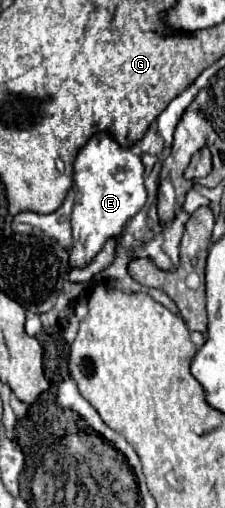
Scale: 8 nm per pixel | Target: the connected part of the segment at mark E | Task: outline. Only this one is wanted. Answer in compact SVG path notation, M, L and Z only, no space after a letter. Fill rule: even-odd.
M108 133L92 137L78 153L74 161L74 185L76 203L72 211L72 247L70 247L70 269L86 267L104 247L110 237L122 233L126 221L130 221L146 203L144 189L144 165L140 155L132 149L122 149ZM124 169L126 179L116 181L114 173Z

